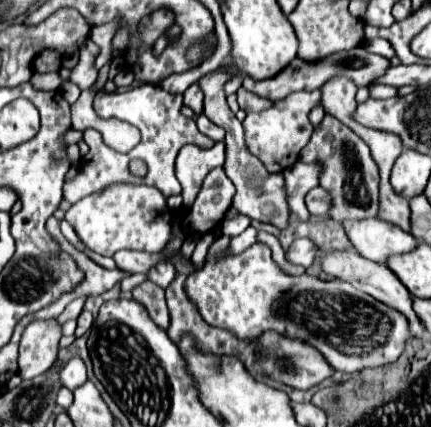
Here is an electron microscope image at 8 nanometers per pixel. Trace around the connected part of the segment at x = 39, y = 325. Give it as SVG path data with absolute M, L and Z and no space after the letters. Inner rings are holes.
M33 320L19 342L19 376L31 380L49 370L59 354L61 324L51 320Z

